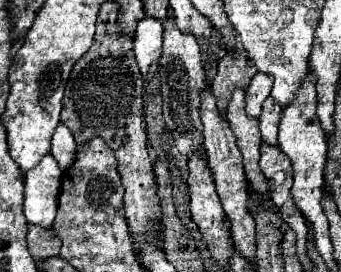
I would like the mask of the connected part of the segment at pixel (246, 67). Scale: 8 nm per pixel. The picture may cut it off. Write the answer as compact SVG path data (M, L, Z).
M241 50L235 52L233 56L227 54L221 58L219 68L217 68L217 76L213 78L213 84L211 84L211 94L215 94L217 110L219 110L221 118L227 116L227 104L231 100L231 94L237 88L245 92L255 74L257 74L255 64Z

